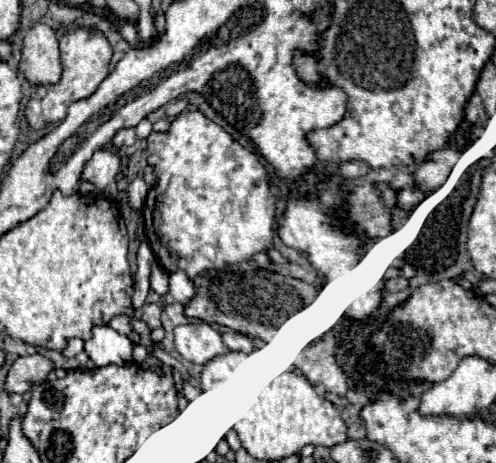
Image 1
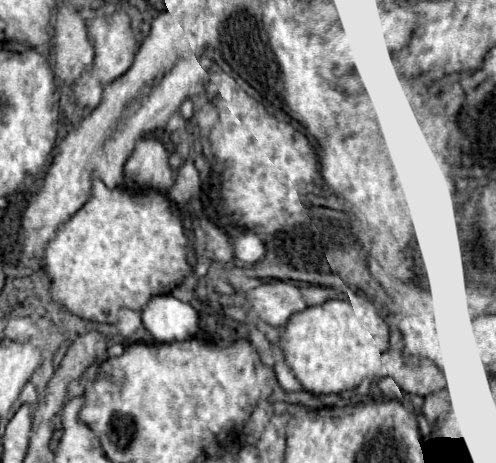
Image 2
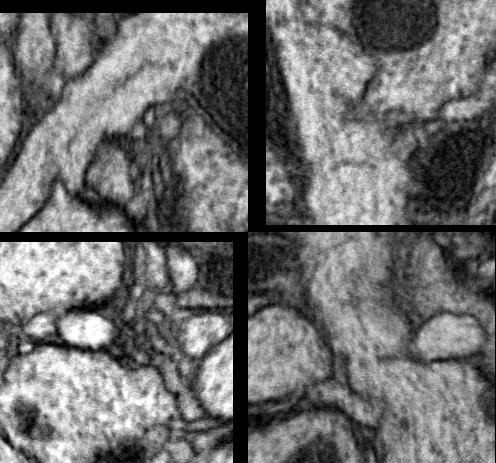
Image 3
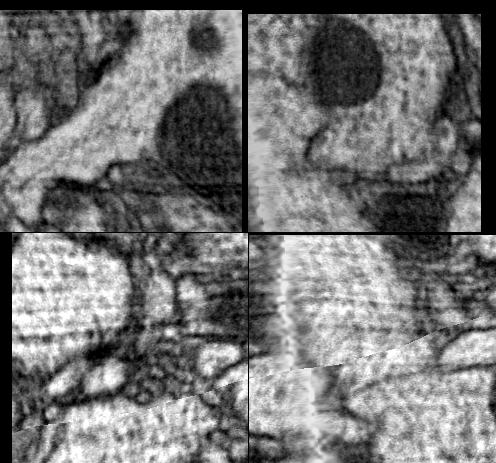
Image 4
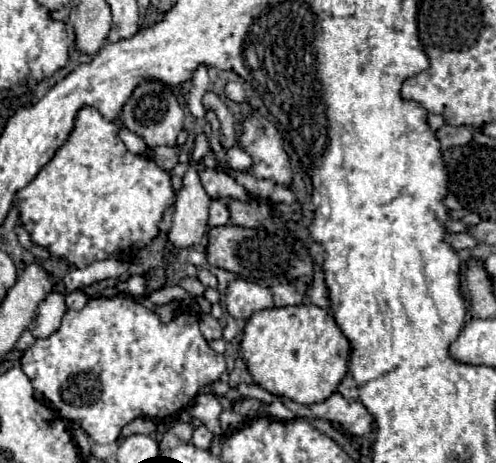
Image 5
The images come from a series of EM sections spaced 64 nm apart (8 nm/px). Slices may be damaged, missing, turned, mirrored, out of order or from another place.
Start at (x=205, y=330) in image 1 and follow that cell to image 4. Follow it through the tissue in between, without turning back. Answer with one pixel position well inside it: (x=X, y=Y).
(x=214, y=358)

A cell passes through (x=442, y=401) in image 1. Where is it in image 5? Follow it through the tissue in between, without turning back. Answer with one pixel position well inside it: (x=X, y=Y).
(x=494, y=342)

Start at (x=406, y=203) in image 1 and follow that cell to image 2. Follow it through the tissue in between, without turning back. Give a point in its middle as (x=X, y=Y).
(x=482, y=92)

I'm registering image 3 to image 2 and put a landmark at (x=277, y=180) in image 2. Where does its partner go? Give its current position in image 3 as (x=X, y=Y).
(x=228, y=199)

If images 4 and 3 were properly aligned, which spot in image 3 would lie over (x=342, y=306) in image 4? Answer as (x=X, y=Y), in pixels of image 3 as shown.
(x=334, y=272)

